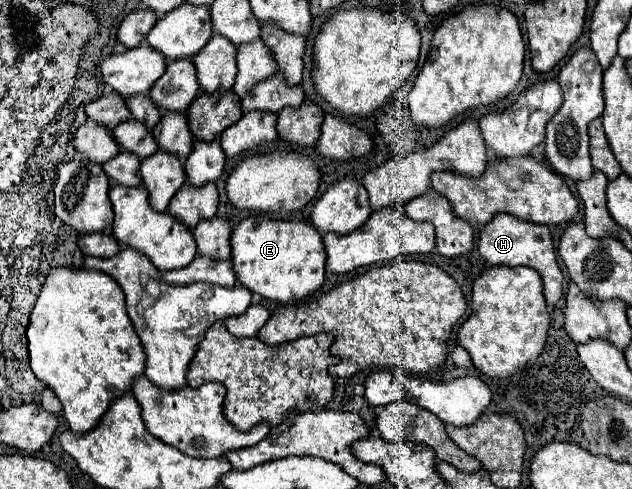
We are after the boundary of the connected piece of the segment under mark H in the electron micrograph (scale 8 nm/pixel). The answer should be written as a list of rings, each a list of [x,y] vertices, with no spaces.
[[[498,213],[490,223],[484,225],[480,239],[478,239],[478,251],[480,251],[480,257],[486,259],[488,265],[508,265],[508,267],[526,265],[526,267],[536,269],[542,277],[546,303],[554,305],[560,299],[564,277],[562,277],[562,271],[560,271],[558,261],[556,261],[550,229],[546,225],[526,223],[522,219],[516,219],[514,215]]]

